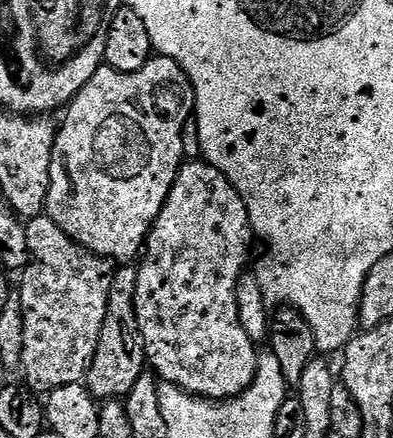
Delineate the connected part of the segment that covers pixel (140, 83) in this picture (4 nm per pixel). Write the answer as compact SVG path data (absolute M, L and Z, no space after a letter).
M157 54L136 71L115 71L102 65L67 104L52 150L46 214L78 245L106 260L124 263L120 265L131 264L128 262L143 252L148 233L186 159L184 87L186 91L186 76L179 65Z

